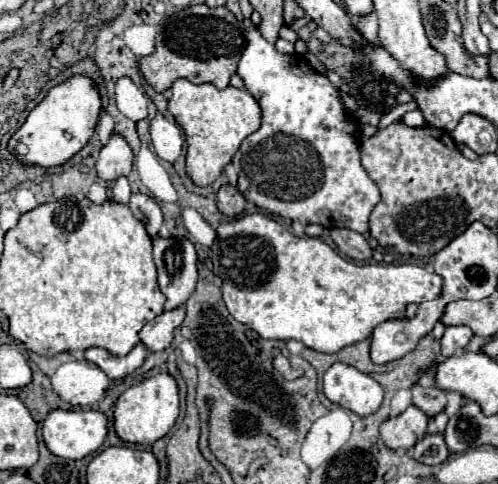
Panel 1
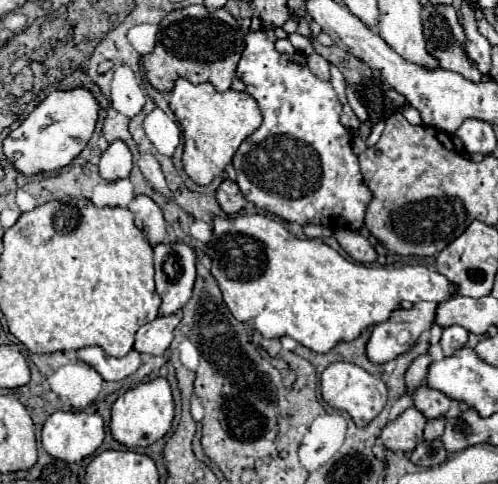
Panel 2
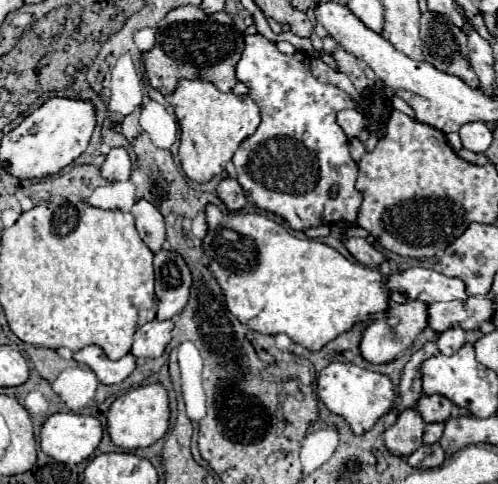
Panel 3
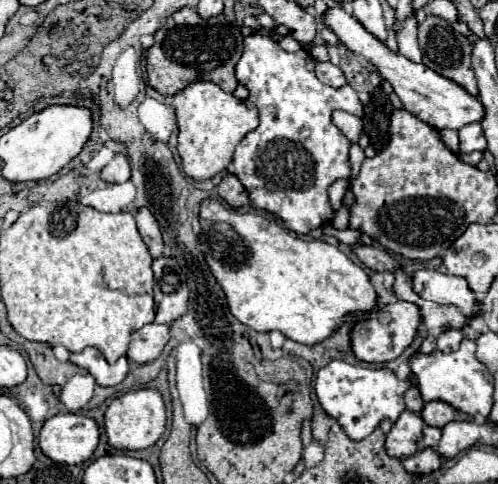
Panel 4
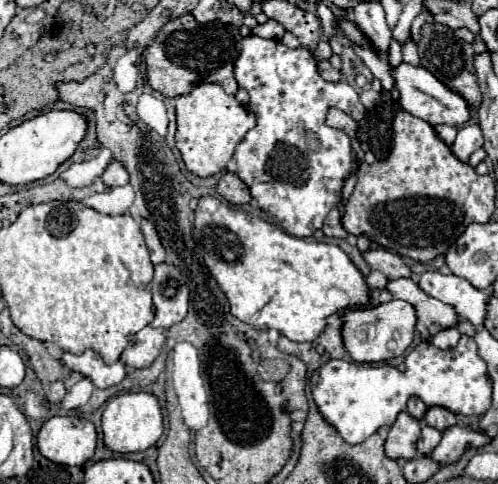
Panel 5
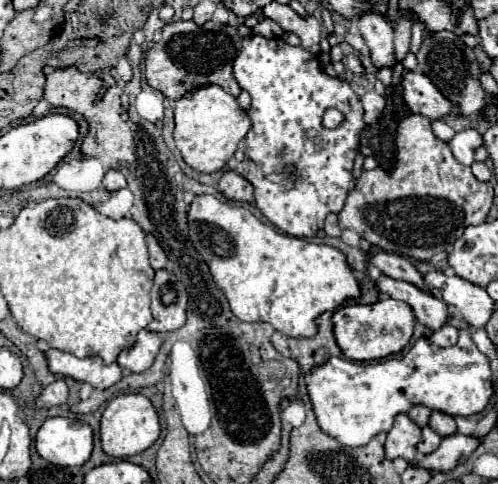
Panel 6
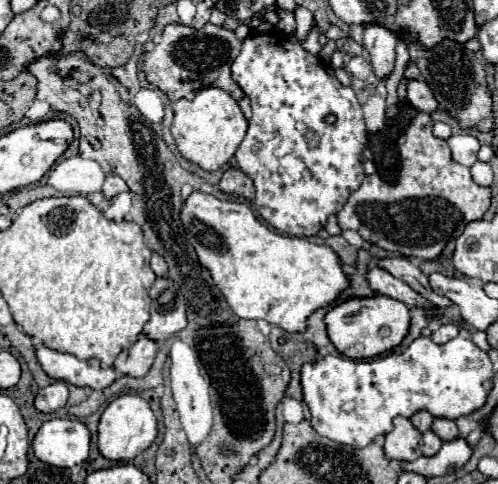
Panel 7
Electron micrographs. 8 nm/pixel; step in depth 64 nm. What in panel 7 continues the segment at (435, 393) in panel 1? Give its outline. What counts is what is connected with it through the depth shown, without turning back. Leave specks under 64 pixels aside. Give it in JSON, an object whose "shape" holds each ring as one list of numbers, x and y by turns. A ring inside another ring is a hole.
{"shape":[[436,418,432,424,432,432,444,442,458,438,458,428,456,428,454,420,446,420,446,418]]}

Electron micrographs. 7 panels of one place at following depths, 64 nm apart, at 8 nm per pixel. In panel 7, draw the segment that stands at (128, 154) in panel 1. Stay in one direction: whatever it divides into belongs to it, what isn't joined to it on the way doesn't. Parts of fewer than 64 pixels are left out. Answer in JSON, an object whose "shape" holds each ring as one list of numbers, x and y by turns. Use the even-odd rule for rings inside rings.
{"shape":[[110,174,110,176,106,176,104,188,102,188,102,194,106,196,106,200,110,200,110,198,114,198,116,194,120,194,120,192,126,192,126,190,128,190,128,186,124,184,124,180,122,180,120,176,116,176,116,174]]}

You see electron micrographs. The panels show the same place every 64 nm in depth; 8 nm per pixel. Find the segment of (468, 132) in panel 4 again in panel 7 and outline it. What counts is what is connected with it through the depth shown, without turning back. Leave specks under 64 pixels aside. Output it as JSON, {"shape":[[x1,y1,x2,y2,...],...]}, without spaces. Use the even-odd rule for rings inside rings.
{"shape":[[454,134,448,138,448,146,452,150,452,160,456,160,462,166,472,166,478,158,480,142,472,134]]}

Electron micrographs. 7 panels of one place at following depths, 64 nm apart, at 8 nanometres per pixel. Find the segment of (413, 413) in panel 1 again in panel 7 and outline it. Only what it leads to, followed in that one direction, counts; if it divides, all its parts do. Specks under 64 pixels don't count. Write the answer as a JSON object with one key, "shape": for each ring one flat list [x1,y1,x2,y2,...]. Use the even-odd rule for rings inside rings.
{"shape":[[396,416,394,418,394,430,386,434,386,444,384,444,384,452,388,456,388,460,416,460,422,452,420,452,420,438,422,434,412,426,412,422,408,418]]}

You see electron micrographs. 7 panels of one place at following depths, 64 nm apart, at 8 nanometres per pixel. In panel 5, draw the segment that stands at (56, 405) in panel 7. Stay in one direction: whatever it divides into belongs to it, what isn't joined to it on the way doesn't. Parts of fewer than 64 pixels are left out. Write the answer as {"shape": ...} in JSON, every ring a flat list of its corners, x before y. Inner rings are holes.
{"shape":[[52,382,48,392,46,392,46,402,54,402,54,404,60,404,64,400,64,394,66,394,66,388,64,388,64,382]]}

